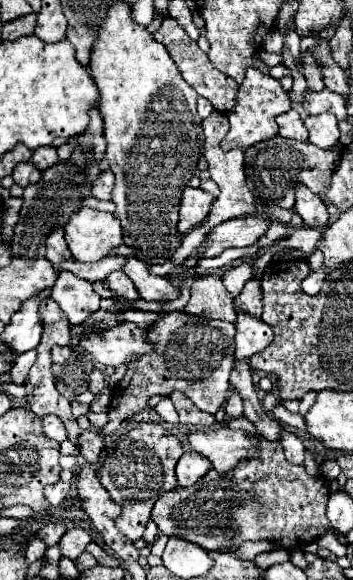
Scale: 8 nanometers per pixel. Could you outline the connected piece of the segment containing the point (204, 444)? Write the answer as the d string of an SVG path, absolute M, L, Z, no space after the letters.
M208 428L196 430L184 436L186 444L198 454L206 456L212 466L220 472L232 470L242 458L256 458L258 440L242 430L228 428Z

